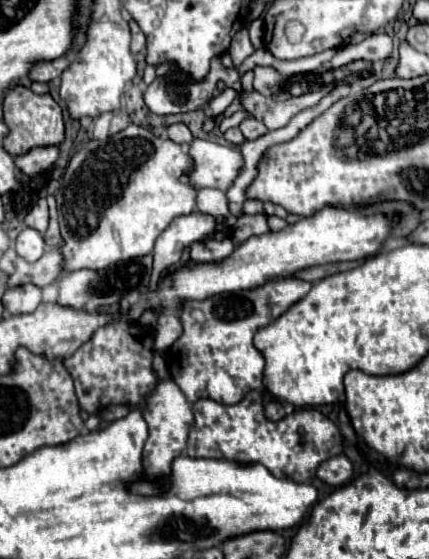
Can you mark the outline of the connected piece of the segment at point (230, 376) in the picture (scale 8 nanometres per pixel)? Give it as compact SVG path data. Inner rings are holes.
M286 277L268 281L254 289L208 297L204 301L184 301L178 315L184 331L164 355L172 371L172 379L176 381L184 397L190 403L206 397L222 405L236 405L236 401L242 401L252 389L264 393L264 359L256 351L252 337L260 327L266 327L290 305L300 301L310 291L310 287L312 285L306 281ZM190 309L200 309L204 321L196 321Z

